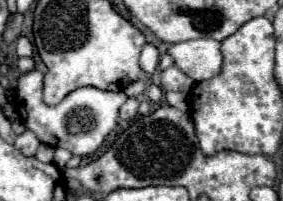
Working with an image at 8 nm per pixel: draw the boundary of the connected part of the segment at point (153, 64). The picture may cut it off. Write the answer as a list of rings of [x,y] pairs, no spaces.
[[[145,44],[139,62],[141,62],[141,68],[151,76],[153,70],[157,68],[157,64],[159,64],[159,50],[153,44]]]

